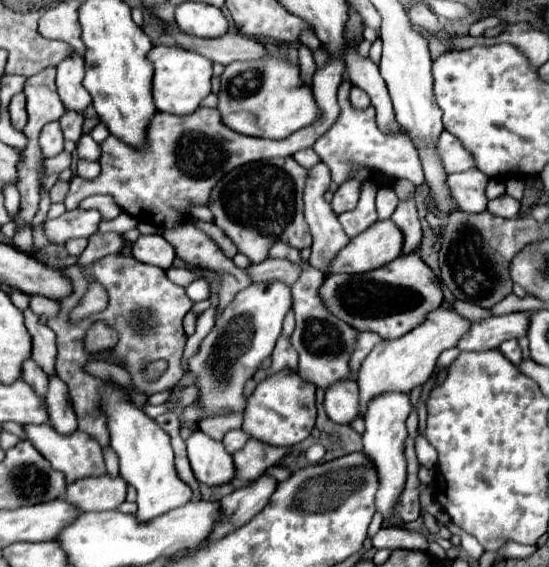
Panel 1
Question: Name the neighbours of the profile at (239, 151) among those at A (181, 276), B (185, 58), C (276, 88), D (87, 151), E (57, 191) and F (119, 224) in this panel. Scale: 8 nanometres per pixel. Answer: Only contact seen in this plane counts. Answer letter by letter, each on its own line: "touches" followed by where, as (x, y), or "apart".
A: touches (194, 267)
B: touches (178, 114)
C: touches (270, 138)
D: touches (100, 152)
E: touches (67, 191)
F: touches (130, 215)

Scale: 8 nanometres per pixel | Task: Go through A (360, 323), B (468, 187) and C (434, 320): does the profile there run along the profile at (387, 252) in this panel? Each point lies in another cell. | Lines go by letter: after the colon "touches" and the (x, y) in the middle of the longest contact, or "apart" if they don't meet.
A: touches (367, 271)
B: apart
C: apart

